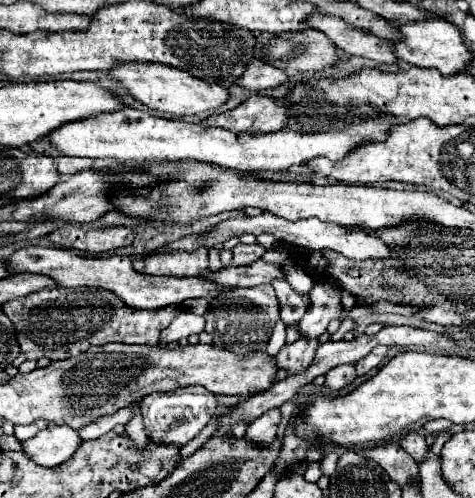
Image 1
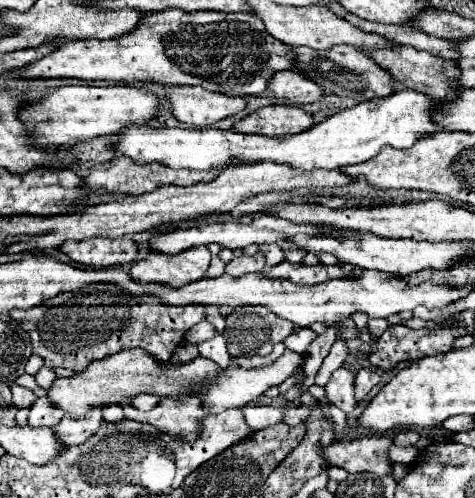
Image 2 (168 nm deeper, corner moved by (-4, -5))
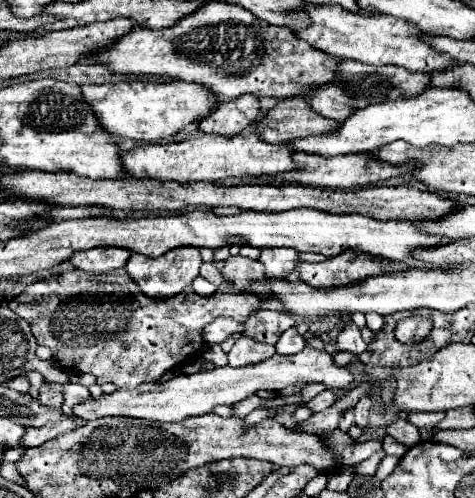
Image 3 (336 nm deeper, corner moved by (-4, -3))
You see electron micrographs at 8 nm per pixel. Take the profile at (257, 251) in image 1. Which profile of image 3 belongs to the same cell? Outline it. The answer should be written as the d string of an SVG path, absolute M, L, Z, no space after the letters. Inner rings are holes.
M230 257L226 259L222 267L222 275L226 281L234 285L244 285L250 279L262 279L264 277L264 265L260 259L248 259L248 257Z

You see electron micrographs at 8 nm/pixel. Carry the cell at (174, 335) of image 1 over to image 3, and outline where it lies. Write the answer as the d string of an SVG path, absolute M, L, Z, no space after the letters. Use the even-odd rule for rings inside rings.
M218 317L210 325L202 329L202 339L206 343L222 343L228 335L240 335L242 333L242 323L232 321L228 317Z

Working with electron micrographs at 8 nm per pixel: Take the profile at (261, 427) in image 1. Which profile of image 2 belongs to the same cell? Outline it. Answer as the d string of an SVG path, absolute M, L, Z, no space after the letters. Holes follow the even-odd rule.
M290 407L290 409L286 409L284 423L288 423L288 425L298 425L298 423L306 421L308 415L310 415L310 409L306 409L306 407Z

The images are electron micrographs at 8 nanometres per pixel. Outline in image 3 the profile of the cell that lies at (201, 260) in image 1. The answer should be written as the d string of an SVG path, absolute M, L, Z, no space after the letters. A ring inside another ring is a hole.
M176 247L174 251L168 251L156 259L132 253L132 257L126 263L126 271L138 283L138 287L144 295L164 299L164 297L172 297L172 295L182 293L192 283L192 279L198 275L200 265L202 265L202 257L200 257L198 247Z

